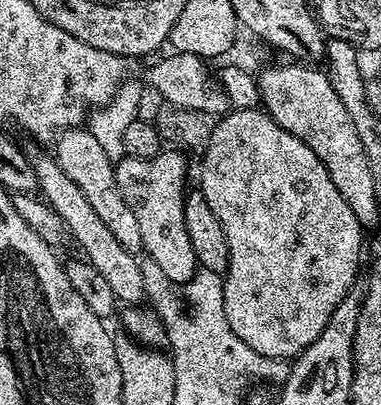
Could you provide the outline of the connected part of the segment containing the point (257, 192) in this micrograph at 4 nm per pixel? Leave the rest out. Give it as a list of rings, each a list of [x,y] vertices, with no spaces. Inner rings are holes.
[[[256,107],[232,109],[229,110],[227,115],[217,118],[216,128],[210,137],[208,146],[202,152],[202,158],[204,160],[200,163],[200,183],[198,183],[198,189],[206,197],[206,205],[210,205],[210,209],[214,209],[214,217],[218,217],[218,221],[222,221],[222,233],[226,233],[226,245],[230,249],[228,270],[224,275],[226,321],[230,321],[230,329],[234,329],[234,333],[238,333],[238,337],[242,341],[246,341],[246,345],[250,345],[250,349],[254,349],[254,353],[265,355],[271,359],[287,359],[291,361],[296,356],[301,355],[310,345],[314,345],[314,341],[318,341],[318,333],[322,333],[322,329],[326,329],[326,321],[330,321],[330,313],[334,313],[334,309],[338,309],[338,305],[342,305],[342,297],[346,297],[357,286],[356,274],[360,271],[360,246],[364,243],[365,232],[361,228],[358,217],[354,217],[354,213],[350,213],[350,205],[346,205],[346,201],[342,201],[342,193],[338,193],[338,189],[334,189],[334,181],[330,181],[330,173],[326,173],[326,165],[322,165],[322,161],[318,161],[318,157],[314,157],[314,149],[310,149],[310,145],[298,141],[298,137],[294,137],[294,133],[286,133],[286,129],[282,129],[282,125],[278,125],[276,121],[269,117],[267,111],[263,109],[257,109]]]

